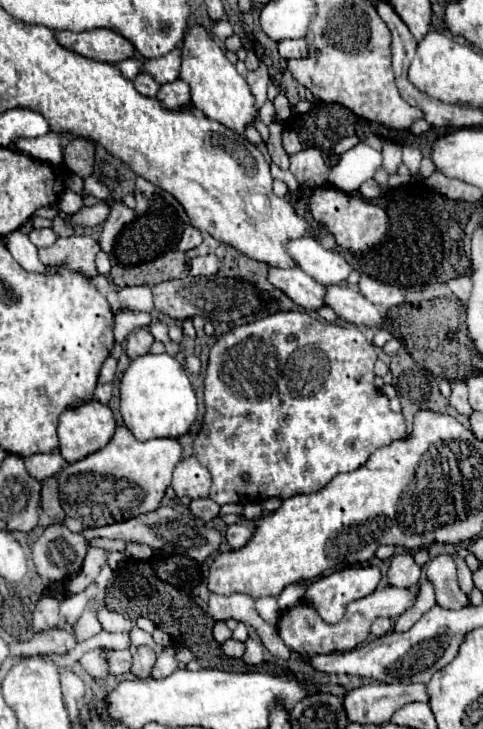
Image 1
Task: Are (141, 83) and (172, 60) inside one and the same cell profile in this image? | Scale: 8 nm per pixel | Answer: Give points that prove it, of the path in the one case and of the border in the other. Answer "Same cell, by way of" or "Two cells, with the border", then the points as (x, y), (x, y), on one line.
Two cells, with the border (141, 73), (149, 74), (160, 85)

